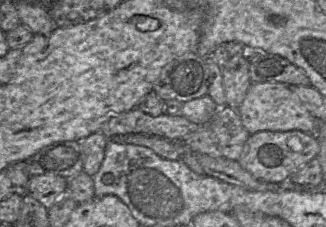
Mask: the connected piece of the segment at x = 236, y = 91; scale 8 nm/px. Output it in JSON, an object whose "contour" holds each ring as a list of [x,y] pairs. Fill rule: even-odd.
{"contour":[[[232,56],[222,67],[226,105],[237,109],[245,98],[252,82],[246,56]]]}

